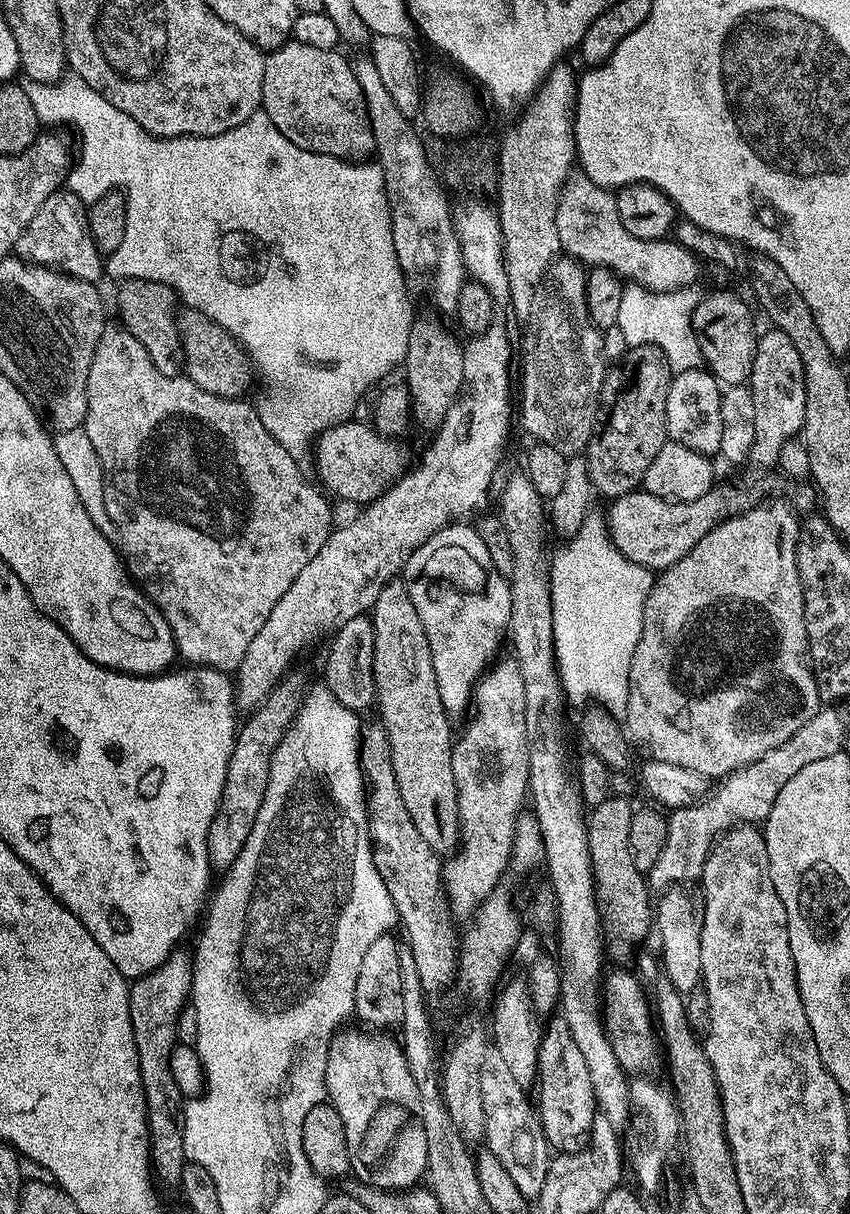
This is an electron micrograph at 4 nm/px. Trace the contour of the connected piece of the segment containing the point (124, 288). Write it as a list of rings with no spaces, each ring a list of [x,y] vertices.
[[[125,280],[116,292],[116,308],[120,311],[119,323],[136,338],[146,350],[150,362],[167,376],[178,372],[178,349],[180,340],[176,337],[174,309],[178,297],[170,286],[153,280]]]

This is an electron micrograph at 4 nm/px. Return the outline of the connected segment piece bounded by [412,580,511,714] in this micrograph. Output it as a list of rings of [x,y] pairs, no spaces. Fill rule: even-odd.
[[[492,580],[488,596],[456,596],[456,592],[444,592],[444,588],[416,588],[416,596],[412,600],[414,610],[418,610],[422,630],[426,630],[426,642],[430,646],[442,706],[450,714],[469,707],[472,689],[497,655],[500,635],[503,637],[509,627],[511,590],[500,588],[502,581]]]

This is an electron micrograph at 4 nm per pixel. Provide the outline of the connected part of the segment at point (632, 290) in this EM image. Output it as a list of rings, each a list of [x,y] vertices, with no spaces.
[[[639,286],[625,287],[622,302],[618,302],[615,325],[621,328],[626,344],[652,344],[648,346],[663,356],[673,373],[701,367],[704,359],[692,330],[692,311],[698,296],[692,292],[691,287],[676,288],[673,292],[653,292]]]

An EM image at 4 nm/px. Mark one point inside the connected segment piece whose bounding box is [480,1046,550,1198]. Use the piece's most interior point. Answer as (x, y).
(513, 1133)

